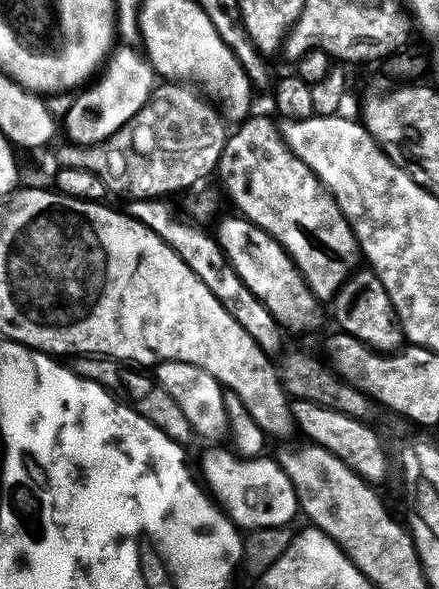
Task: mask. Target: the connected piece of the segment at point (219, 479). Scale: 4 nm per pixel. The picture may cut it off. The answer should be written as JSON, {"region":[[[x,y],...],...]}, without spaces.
{"region":[[[210,447],[203,455],[201,476],[215,502],[239,530],[253,531],[290,525],[293,517],[299,516],[298,496],[292,487],[292,479],[284,475],[277,460],[248,461],[229,448],[226,448],[227,450],[218,448],[222,447]]]}

